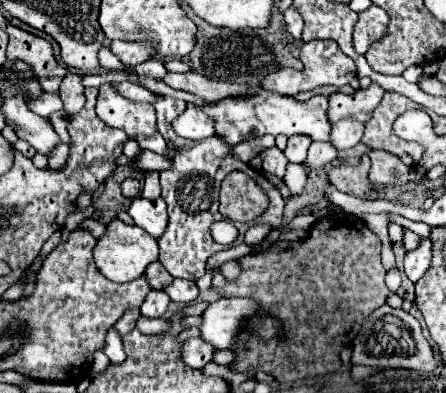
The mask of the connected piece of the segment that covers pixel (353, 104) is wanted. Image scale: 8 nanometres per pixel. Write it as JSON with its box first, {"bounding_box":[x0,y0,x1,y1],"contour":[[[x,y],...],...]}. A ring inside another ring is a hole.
{"bounding_box":[328,84,384,126],"contour":[[[370,84],[368,88],[360,88],[356,94],[334,92],[328,96],[328,120],[334,126],[342,118],[356,118],[358,122],[368,122],[370,112],[378,106],[384,96],[384,88],[378,84]]]}

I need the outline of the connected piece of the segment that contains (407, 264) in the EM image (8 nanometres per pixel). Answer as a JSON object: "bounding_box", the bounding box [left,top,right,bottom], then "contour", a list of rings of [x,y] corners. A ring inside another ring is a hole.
{"bounding_box":[404,238,430,282],"contour":[[[420,238],[420,244],[416,250],[406,252],[404,256],[404,272],[412,282],[418,282],[422,274],[430,268],[430,238]]]}

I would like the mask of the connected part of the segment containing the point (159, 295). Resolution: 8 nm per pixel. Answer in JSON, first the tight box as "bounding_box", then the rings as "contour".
{"bounding_box":[140,290,170,318],"contour":[[[150,290],[140,312],[142,316],[148,316],[148,318],[160,318],[166,312],[168,304],[170,304],[170,298],[164,290]]]}

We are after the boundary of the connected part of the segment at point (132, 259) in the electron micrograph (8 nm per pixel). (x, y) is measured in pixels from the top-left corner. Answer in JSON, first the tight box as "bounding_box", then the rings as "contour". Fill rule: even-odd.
{"bounding_box":[94,218,158,282],"contour":[[[114,218],[106,224],[106,232],[98,238],[94,248],[94,262],[98,270],[112,282],[130,282],[144,274],[150,262],[158,260],[158,244],[136,224],[126,224],[120,218]]]}

